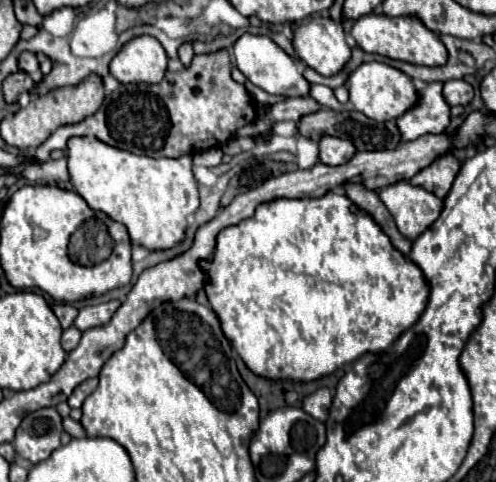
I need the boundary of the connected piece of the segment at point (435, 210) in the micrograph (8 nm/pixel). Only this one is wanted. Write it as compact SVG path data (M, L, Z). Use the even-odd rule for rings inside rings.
M407 181L381 189L381 201L389 207L397 229L409 241L417 239L441 213L443 201L423 187L413 187Z

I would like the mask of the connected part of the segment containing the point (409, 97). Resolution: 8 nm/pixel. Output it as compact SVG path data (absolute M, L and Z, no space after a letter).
M377 61L363 63L361 67L357 67L347 81L347 89L349 89L351 105L369 119L377 119L377 121L397 119L419 101L419 91L403 71L397 71L395 67Z

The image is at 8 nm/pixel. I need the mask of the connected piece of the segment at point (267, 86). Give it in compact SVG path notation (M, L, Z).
M245 33L237 43L233 45L233 53L237 59L239 71L257 87L271 95L281 95L281 97L305 97L309 95L309 81L303 77L301 69L293 63L293 59L279 47L275 45L269 37L265 35L251 35Z

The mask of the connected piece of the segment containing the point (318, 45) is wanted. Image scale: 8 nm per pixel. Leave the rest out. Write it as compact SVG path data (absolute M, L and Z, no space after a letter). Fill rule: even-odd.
M311 19L295 27L293 47L297 57L317 73L337 75L351 57L351 47L345 41L341 23L333 19Z

